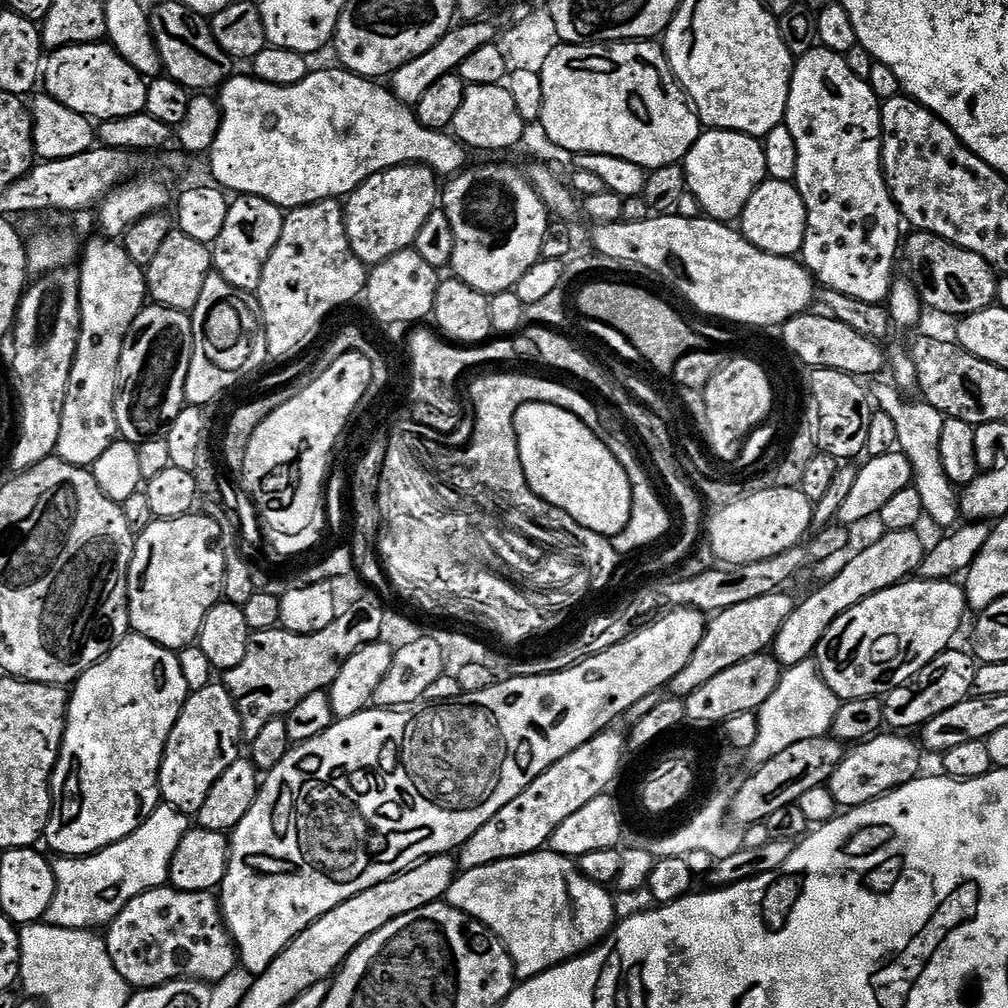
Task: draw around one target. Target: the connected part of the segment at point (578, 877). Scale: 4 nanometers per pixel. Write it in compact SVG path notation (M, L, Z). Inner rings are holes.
M541 850L528 856L499 860L490 866L463 869L450 886L446 903L454 910L462 910L470 918L482 922L496 935L510 954L517 981L523 982L593 951L611 933L618 915L616 904L608 892L605 885L596 884L584 875L575 859L560 856L551 850Z

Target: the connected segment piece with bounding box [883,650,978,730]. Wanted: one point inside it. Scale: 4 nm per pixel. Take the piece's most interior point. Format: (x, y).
(948, 680)

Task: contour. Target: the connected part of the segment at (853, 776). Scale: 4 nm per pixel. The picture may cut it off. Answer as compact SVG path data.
M877 734L870 740L865 740L853 747L845 755L843 762L834 770L828 779L827 788L834 794L837 805L841 809L857 808L863 804L874 802L880 796L901 788L904 784L917 779L921 775L919 743L907 740L904 734Z

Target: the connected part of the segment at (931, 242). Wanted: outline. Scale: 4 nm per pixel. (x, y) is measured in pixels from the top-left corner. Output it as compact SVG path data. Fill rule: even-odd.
M913 231L912 237L902 244L902 260L908 263L907 279L918 290L925 309L941 312L944 316L963 318L981 312L996 304L996 281L998 273L986 258L946 242L929 232Z

